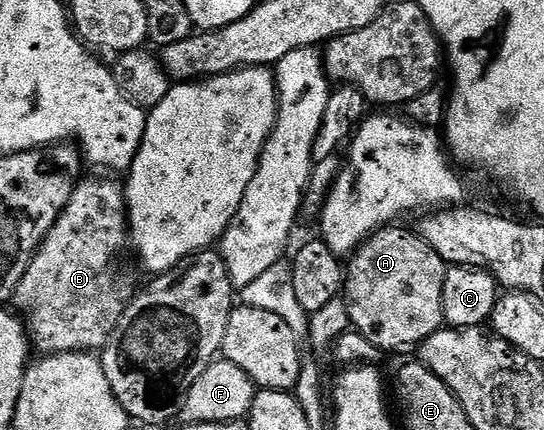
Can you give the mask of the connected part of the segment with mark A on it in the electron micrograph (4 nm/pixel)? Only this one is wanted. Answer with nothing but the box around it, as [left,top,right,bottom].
[344,227,448,355]

